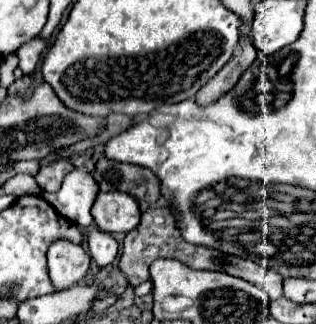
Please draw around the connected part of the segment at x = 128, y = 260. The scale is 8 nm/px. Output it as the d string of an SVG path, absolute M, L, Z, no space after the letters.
M149 208L141 214L139 228L127 232L127 236L125 236L123 254L121 254L121 260L119 260L117 268L127 278L127 282L135 288L141 282L149 280L149 266L157 258L175 258L175 260L179 260L179 262L183 262L183 264L187 264L189 268L195 268L195 270L217 270L217 272L227 272L231 276L249 280L249 282L257 284L259 288L263 288L269 294L271 300L283 296L283 278L277 272L273 272L269 268L263 268L263 266L259 266L251 260L227 256L223 252L217 252L217 250L211 250L211 248L201 248L201 246L185 242L179 234L177 226L175 226L175 218L173 218L169 208Z

